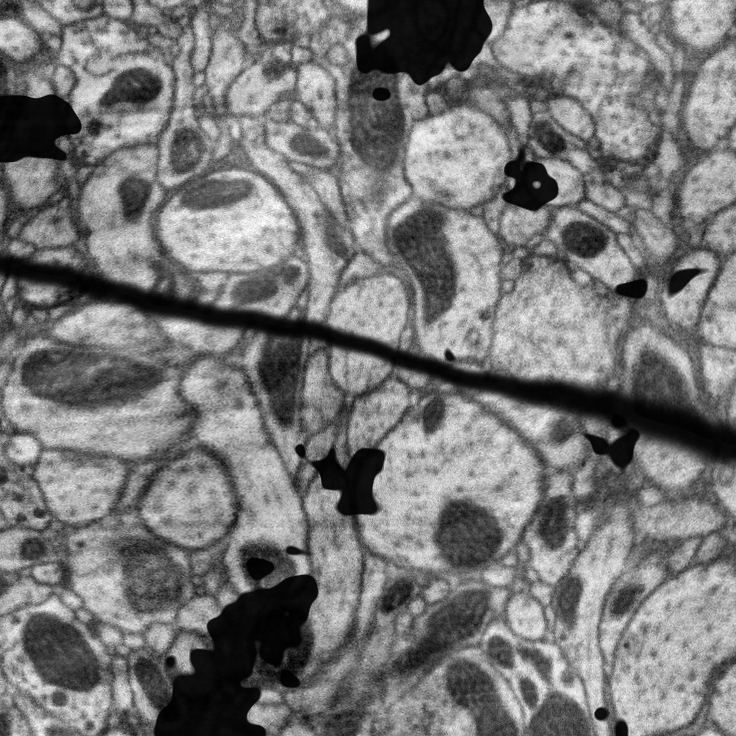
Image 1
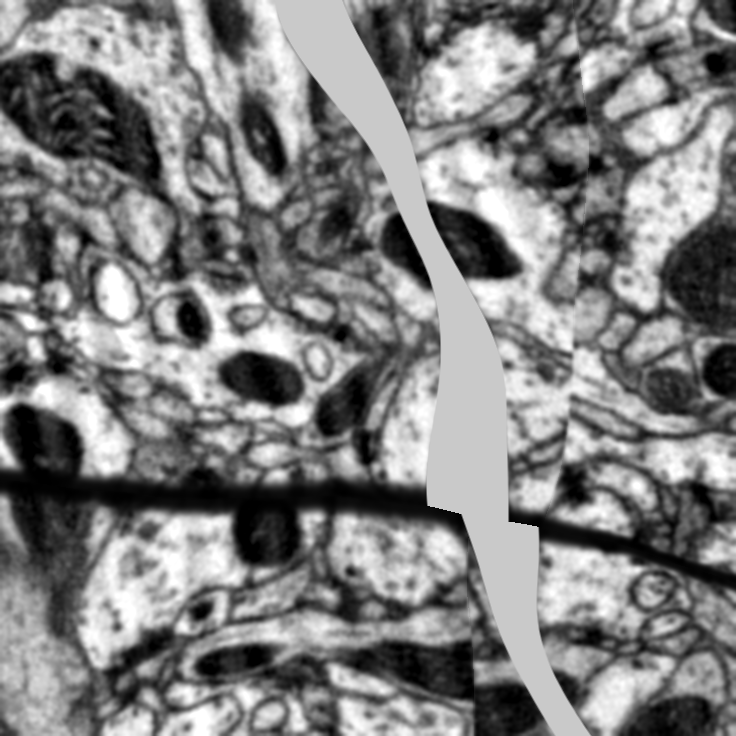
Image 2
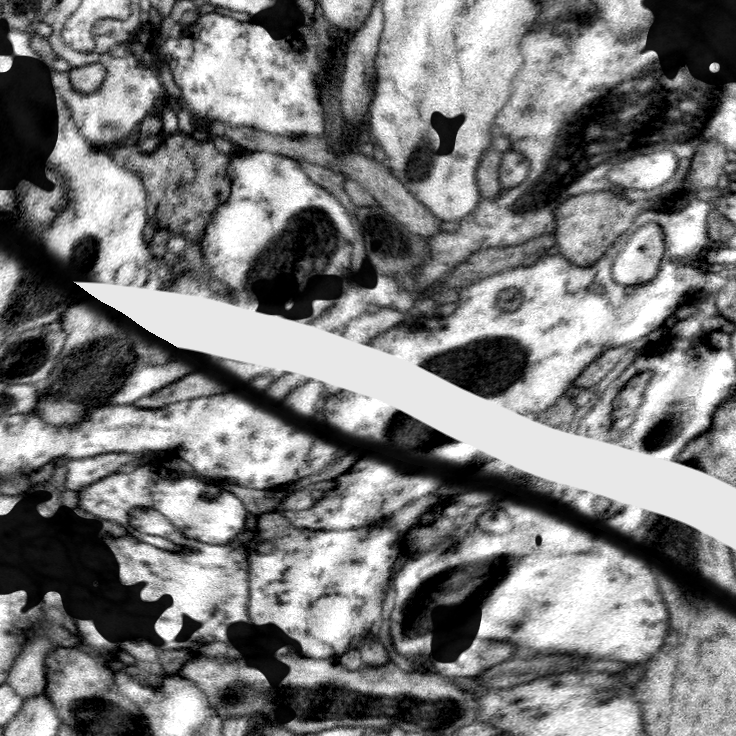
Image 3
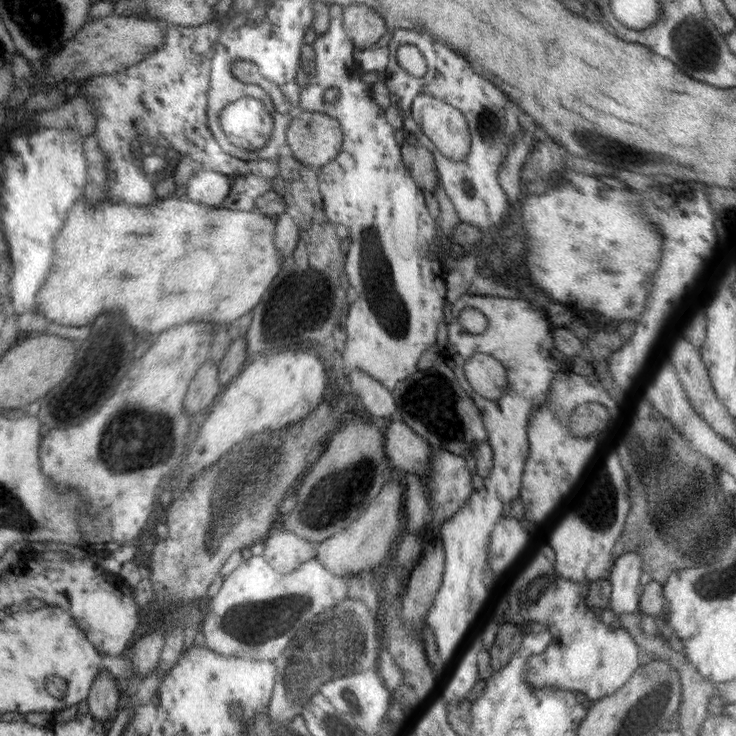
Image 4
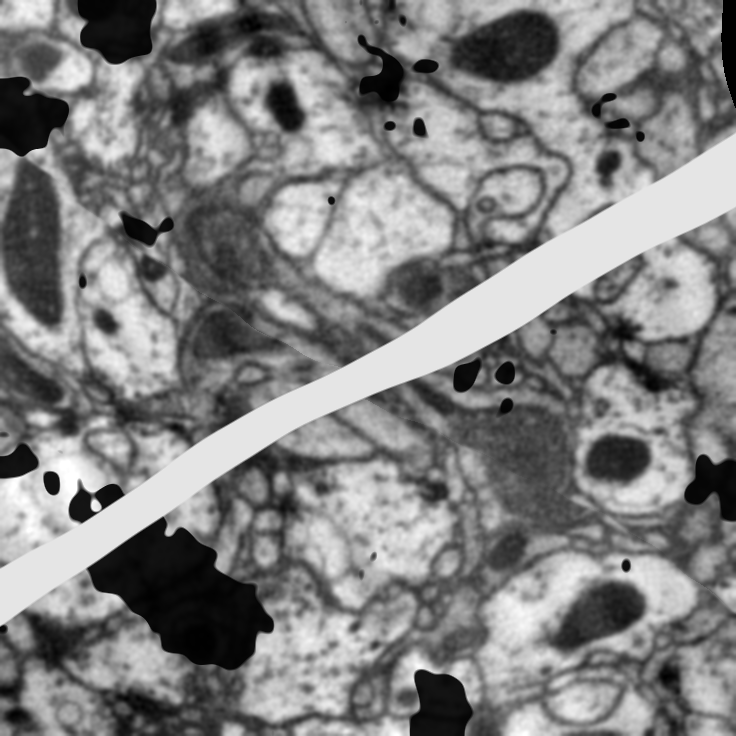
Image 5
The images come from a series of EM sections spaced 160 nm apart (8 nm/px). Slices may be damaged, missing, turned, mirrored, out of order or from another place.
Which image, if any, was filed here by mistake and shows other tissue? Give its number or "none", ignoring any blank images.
1

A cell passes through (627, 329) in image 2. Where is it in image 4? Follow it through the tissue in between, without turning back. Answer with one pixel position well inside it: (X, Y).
(285, 551)

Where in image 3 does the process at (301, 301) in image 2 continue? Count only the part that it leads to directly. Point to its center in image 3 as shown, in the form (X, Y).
(360, 331)

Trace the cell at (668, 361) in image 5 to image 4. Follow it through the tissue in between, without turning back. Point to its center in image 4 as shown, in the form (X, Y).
(365, 26)

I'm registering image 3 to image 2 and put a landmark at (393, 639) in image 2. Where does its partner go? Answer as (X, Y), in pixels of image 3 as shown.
(329, 681)

